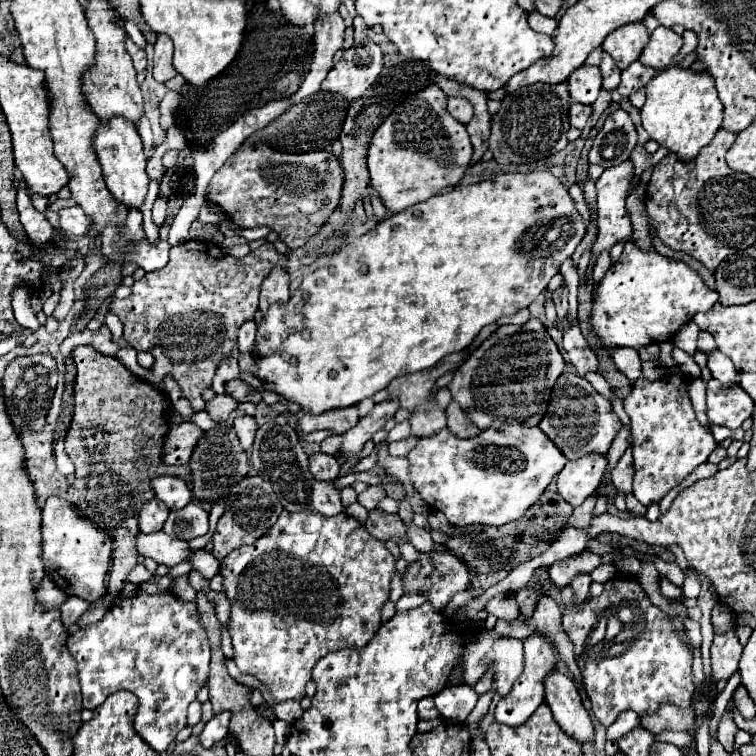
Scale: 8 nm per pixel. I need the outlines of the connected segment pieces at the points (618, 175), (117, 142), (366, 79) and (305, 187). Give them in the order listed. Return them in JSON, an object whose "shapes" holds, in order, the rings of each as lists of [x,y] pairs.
{"shapes":[[[[627,159],[615,167],[609,167],[603,171],[603,175],[597,179],[597,211],[599,211],[599,233],[597,239],[591,247],[591,259],[599,257],[603,251],[611,251],[615,243],[619,241],[631,241],[633,235],[633,225],[629,219],[629,213],[625,209],[625,199],[631,189],[635,169],[633,163]]],[[[115,119],[115,123],[105,125],[101,123],[95,133],[95,151],[103,167],[103,177],[111,195],[127,209],[139,209],[147,195],[149,177],[145,173],[147,159],[143,155],[143,145],[137,129],[131,123],[125,123],[125,119]]],[[[363,43],[345,51],[343,59],[327,73],[321,91],[341,95],[353,103],[375,83],[383,69],[383,55],[377,43]]],[[[255,143],[255,145],[241,145],[213,175],[207,187],[207,201],[219,205],[235,225],[245,229],[267,225],[269,229],[281,235],[281,241],[285,241],[289,249],[299,249],[307,243],[311,235],[315,235],[327,223],[327,219],[339,207],[341,189],[343,189],[343,171],[339,159],[333,153],[309,151],[293,155],[273,151],[271,147],[265,147],[265,143]]]]}

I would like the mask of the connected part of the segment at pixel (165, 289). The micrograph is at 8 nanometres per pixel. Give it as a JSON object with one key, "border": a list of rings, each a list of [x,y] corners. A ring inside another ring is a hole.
{"border":[[[185,241],[171,247],[169,263],[163,269],[135,281],[127,299],[113,299],[109,311],[121,319],[131,347],[149,351],[155,357],[147,381],[163,391],[161,379],[171,373],[193,409],[201,411],[205,409],[201,393],[211,387],[219,363],[231,357],[239,327],[257,313],[263,279],[273,267],[287,269],[287,263],[287,255],[277,253],[269,242],[253,249],[247,257],[235,259],[215,243]]]}

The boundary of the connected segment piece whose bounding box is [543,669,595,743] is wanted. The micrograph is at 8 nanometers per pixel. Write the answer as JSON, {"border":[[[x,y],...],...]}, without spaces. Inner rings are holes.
{"border":[[[555,669],[545,675],[543,689],[545,701],[551,707],[553,717],[561,725],[561,729],[569,731],[569,735],[579,739],[581,743],[591,741],[595,735],[593,723],[587,709],[581,703],[575,683],[565,673]]]}

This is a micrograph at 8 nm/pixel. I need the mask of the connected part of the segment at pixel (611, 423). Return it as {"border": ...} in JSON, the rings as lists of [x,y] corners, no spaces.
{"border":[[[597,391],[587,393],[587,395],[577,395],[577,397],[555,397],[549,401],[547,413],[541,419],[539,427],[543,433],[553,439],[553,443],[563,451],[567,459],[579,459],[581,455],[587,455],[589,451],[597,453],[607,453],[611,447],[613,437],[617,435],[621,421],[613,413],[611,403],[599,395]]]}

